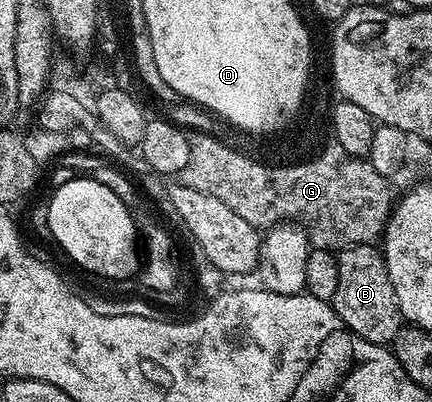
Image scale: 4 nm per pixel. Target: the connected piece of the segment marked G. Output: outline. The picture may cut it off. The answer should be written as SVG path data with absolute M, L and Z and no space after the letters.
M210 134L193 135L190 138L190 159L182 169L180 178L192 188L207 190L212 196L224 200L232 212L238 213L248 224L259 228L276 226L287 220L297 220L308 231L310 245L316 250L337 252L347 246L368 246L377 243L385 235L386 222L396 201L396 193L390 187L391 179L381 174L366 158L353 158L337 144L326 144L325 154L305 160L294 160L291 166L265 166L230 146L225 146Z

